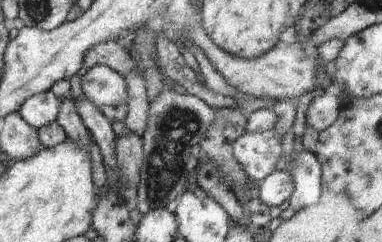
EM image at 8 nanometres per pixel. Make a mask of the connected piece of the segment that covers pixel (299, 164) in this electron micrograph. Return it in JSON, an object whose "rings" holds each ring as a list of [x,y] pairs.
{"rings":[[[304,149],[300,154],[296,154],[294,150],[288,157],[285,170],[291,174],[295,184],[294,192],[288,199],[289,206],[292,206],[294,212],[300,212],[307,206],[321,201],[321,166],[315,153]]]}

